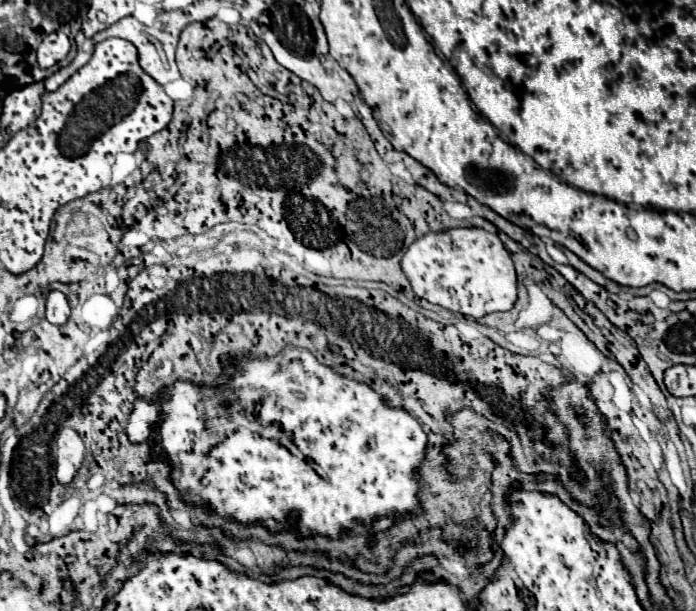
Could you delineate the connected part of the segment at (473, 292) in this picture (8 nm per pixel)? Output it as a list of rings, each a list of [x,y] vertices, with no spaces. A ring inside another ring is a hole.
[[[478,227],[426,233],[402,257],[402,271],[418,297],[474,319],[494,311],[510,311],[516,301],[516,271],[498,235]]]

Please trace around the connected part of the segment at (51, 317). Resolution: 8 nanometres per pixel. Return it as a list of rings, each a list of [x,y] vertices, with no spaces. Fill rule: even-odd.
[[[50,291],[46,297],[46,319],[54,325],[66,323],[70,317],[70,305],[62,291]]]

